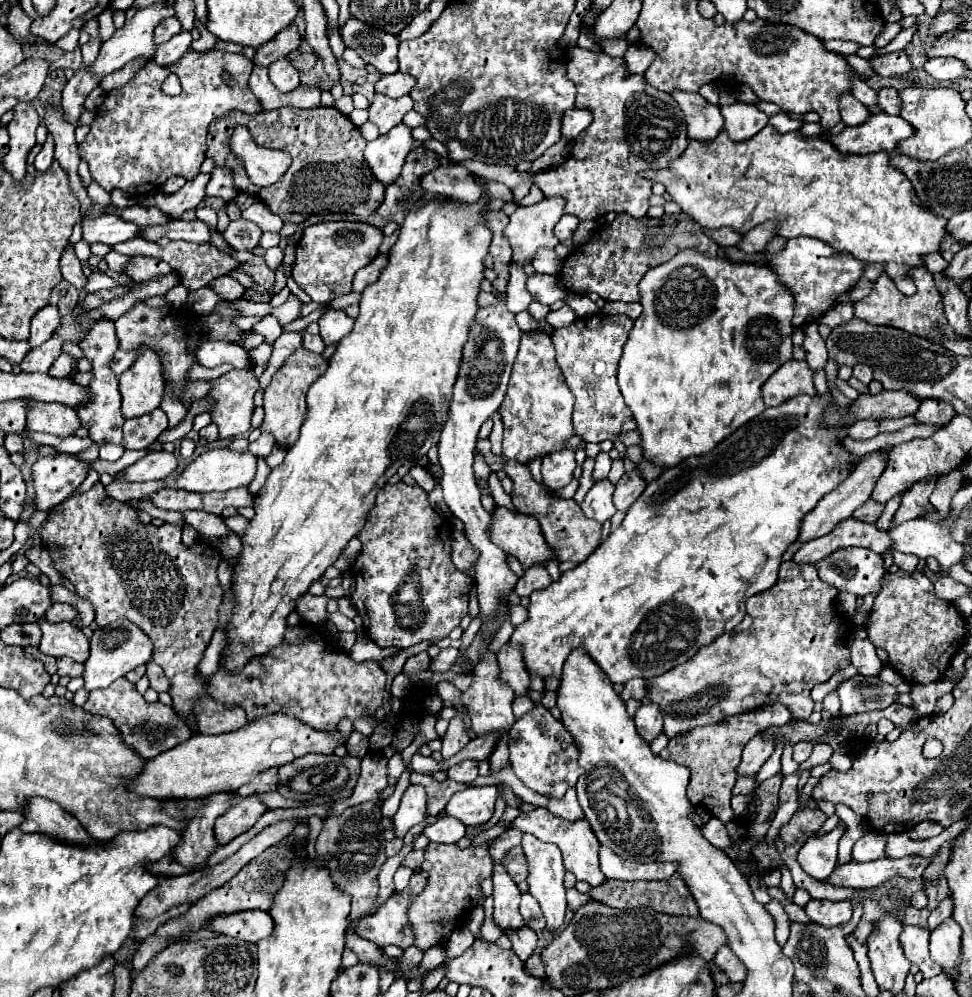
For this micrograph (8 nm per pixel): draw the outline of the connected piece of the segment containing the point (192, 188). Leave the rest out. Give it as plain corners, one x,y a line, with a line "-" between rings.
198,173
192,181
186,181
186,185
180,191
176,191
172,195
152,191
152,195
144,195
140,199
140,203
160,207
168,217
180,219
184,211
196,209
198,203
206,197
208,181
210,181
210,173

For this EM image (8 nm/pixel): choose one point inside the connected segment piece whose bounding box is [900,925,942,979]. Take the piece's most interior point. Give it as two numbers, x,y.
914,940

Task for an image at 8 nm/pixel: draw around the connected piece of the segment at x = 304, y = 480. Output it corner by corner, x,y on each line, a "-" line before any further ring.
480,199
480,203
472,203
472,205
466,205
466,203
460,203
460,201
430,201
422,209
414,211
414,213
408,213
408,217
406,217
406,221
400,229
398,241
390,249
390,261
388,261
386,269
382,271
380,279
374,285
370,285
362,291
360,315
356,317
354,329
350,331
350,335
346,335
338,343
336,353
330,357
330,365
328,365
326,373
310,385
310,389
308,389
308,415
306,415
306,421
300,429
300,437
288,449
288,455
286,455
284,463
278,465
276,469
272,469
266,485
254,497
256,515
248,521
248,527
242,535
242,551
236,557
234,567
232,567
232,589
230,591
234,595
234,607
232,607
232,615
230,615
228,625
226,625
226,647
220,653
220,657
224,659
224,667
228,671
242,669
254,657
262,657
270,649
274,649
282,643
286,627
288,627
286,619
296,609
296,599
308,593
310,585
314,581
318,581
324,575
324,571
338,559
338,555
346,549
348,541
362,531
362,527
368,519
368,513
376,503
376,493
386,485
386,481
402,465
424,457
428,453
428,449
438,443
440,431
444,427
444,419
448,419
448,399
452,397
452,383
456,381
456,375
458,375
462,343
466,343
468,327
470,327
472,319
478,311
476,297
480,293
480,281
484,279
484,263
482,261
488,255
488,247
490,247
490,241
492,241
492,233
484,225
482,207
486,203
488,203
488,199

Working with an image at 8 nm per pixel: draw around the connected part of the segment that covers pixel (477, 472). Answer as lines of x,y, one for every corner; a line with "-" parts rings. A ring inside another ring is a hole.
476,453
476,461
473,464
474,477
482,489
488,489
488,477
490,477
490,467
486,465
484,457

